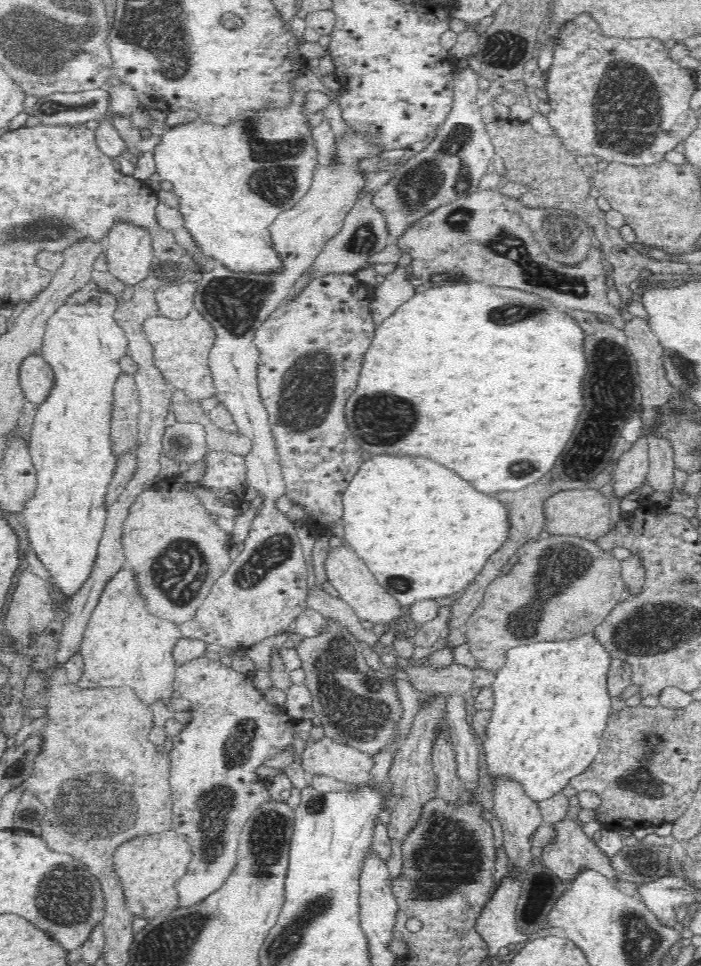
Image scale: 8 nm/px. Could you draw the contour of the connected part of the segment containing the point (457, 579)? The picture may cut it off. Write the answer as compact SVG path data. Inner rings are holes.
M388 452L365 453L362 457L362 462L358 464L356 472L346 480L346 486L342 490L342 511L339 518L342 530L344 530L342 540L346 546L350 547L365 562L378 583L386 591L390 591L390 594L394 595L404 608L412 601L448 597L453 593L452 590L456 590L458 586L466 586L468 580L472 578L472 574L478 572L486 554L492 552L498 546L498 540L502 538L502 532L507 525L503 504L496 500L492 494L476 490L452 470L445 468L438 461L430 460L430 458L412 456L412 454L388 454Z

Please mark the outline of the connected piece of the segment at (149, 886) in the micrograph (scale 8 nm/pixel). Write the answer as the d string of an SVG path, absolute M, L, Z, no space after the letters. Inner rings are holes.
M173 829L158 830L158 834L142 834L120 842L112 852L112 868L120 880L124 908L136 916L154 916L179 904L179 893L175 885L185 873L190 857L190 845Z

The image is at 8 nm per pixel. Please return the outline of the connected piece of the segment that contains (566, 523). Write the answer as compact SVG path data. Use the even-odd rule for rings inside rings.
M563 488L547 496L543 503L544 523L549 534L573 535L594 541L598 535L605 533L610 524L610 500L604 498L600 490L587 488Z

